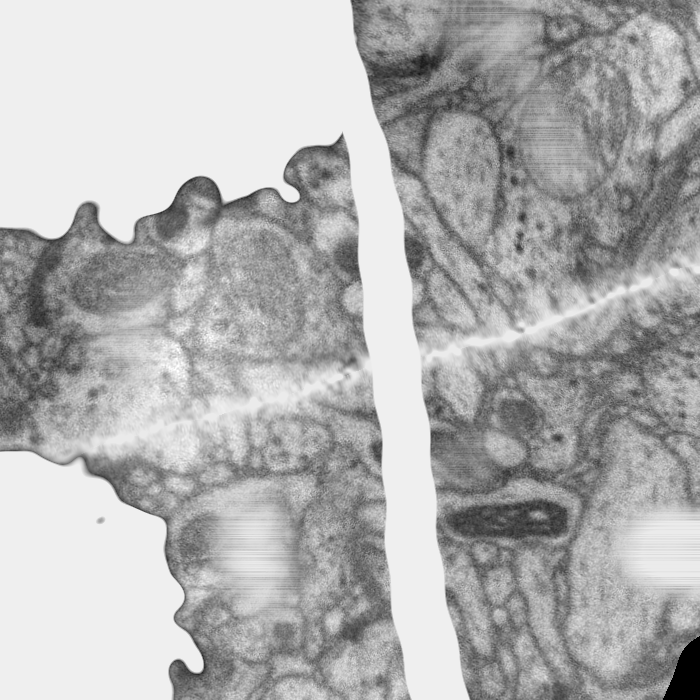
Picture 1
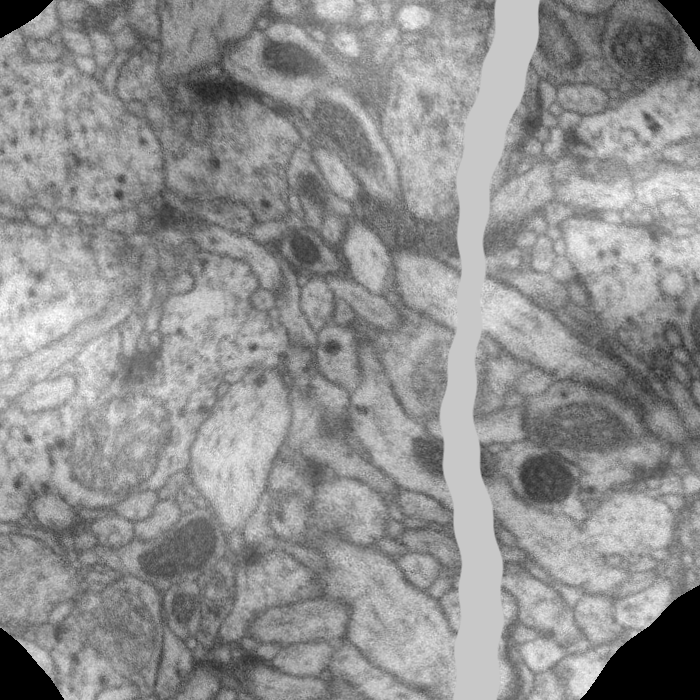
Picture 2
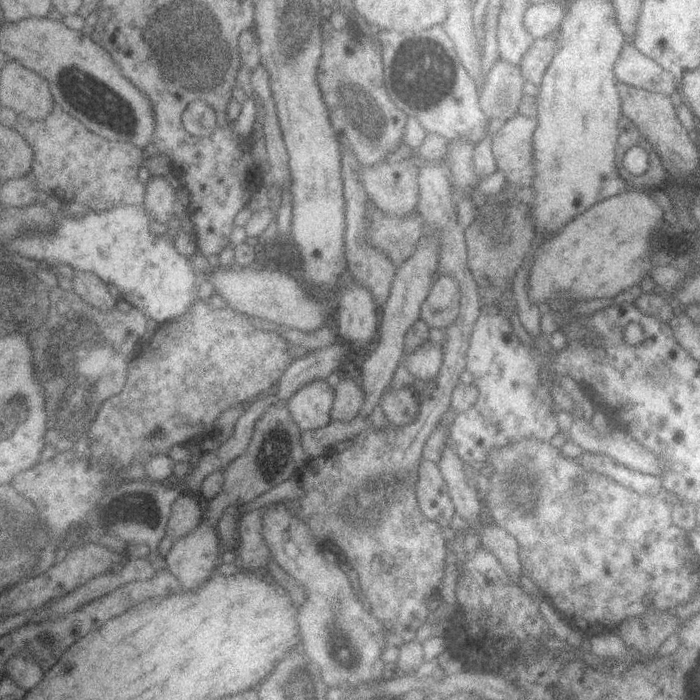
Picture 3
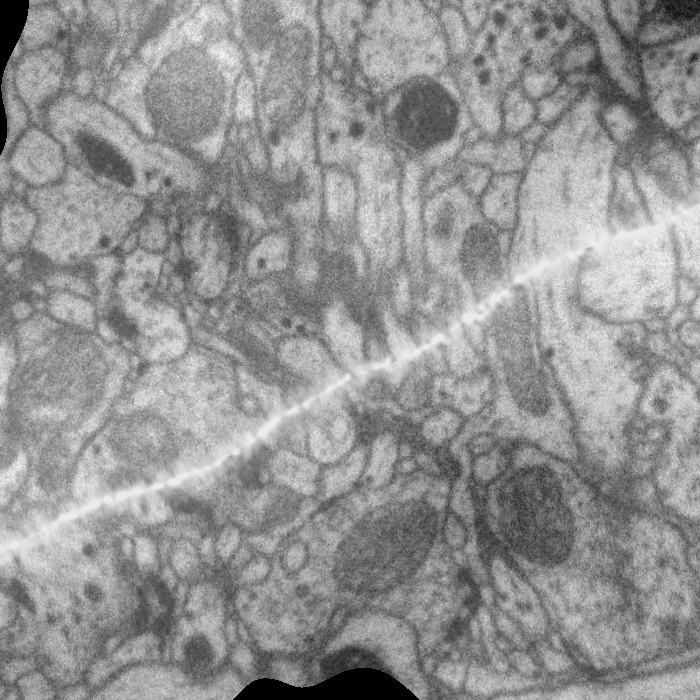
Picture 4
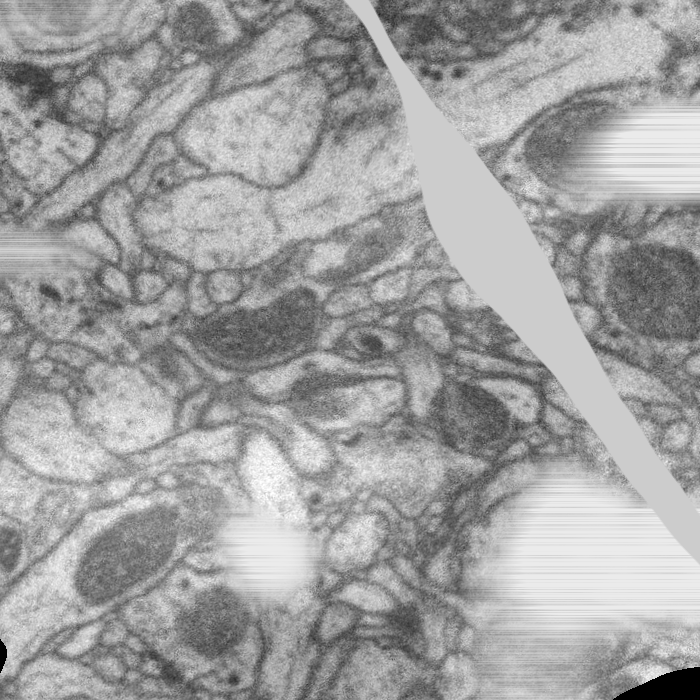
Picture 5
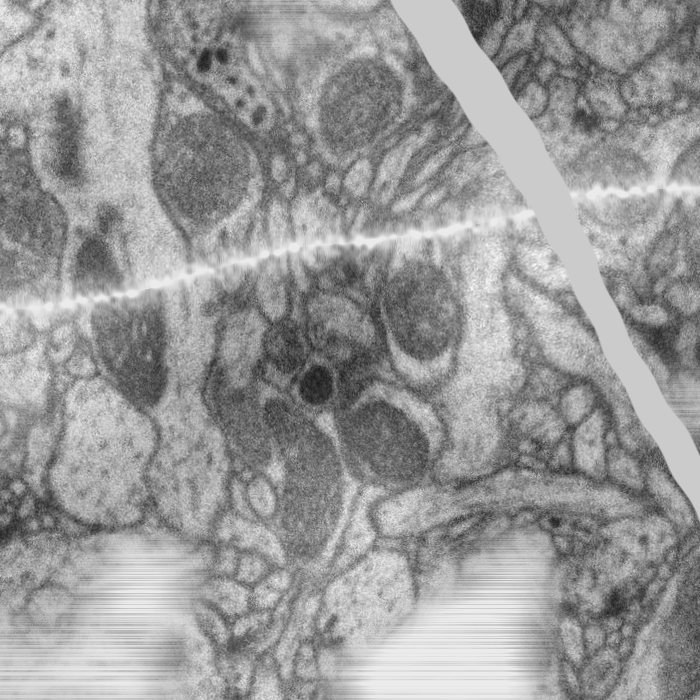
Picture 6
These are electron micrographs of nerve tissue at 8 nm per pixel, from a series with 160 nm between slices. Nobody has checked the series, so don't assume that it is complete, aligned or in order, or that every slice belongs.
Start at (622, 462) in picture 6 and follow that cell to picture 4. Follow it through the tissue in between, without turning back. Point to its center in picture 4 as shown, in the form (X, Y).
(153, 236)

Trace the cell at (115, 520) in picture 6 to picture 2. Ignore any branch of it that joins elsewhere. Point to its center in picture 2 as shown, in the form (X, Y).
(100, 444)

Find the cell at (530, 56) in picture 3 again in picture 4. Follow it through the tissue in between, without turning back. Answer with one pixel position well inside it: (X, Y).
(548, 108)

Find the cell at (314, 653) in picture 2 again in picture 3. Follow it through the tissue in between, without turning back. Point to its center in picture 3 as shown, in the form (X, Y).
(633, 69)

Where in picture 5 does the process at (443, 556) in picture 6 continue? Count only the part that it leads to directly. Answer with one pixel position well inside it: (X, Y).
(39, 427)

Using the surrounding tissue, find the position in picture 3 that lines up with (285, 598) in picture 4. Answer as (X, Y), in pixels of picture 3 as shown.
(273, 545)

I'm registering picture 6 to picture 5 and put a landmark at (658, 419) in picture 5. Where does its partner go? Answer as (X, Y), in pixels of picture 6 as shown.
(463, 142)

